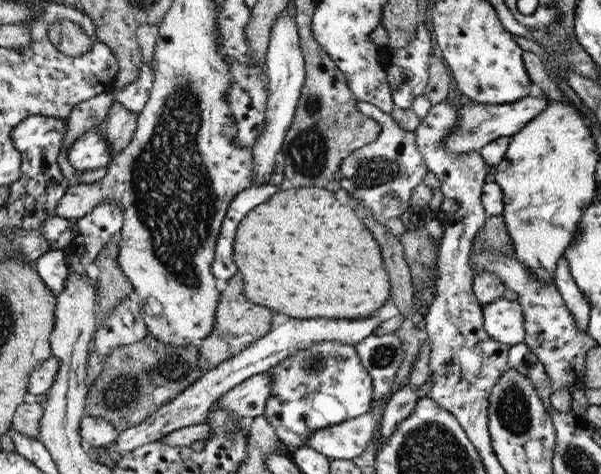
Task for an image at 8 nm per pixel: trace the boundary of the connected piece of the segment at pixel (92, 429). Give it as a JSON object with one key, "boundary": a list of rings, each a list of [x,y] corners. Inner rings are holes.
{"boundary":[[[91,415],[80,420],[80,436],[87,448],[113,447],[120,432],[103,418]]]}

